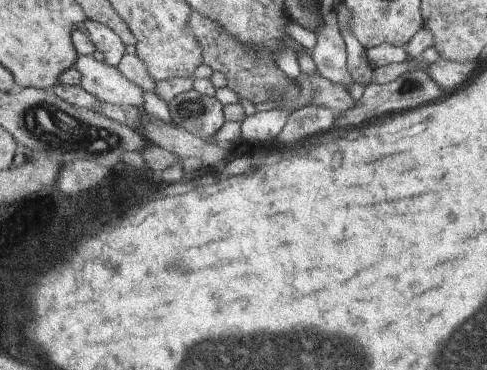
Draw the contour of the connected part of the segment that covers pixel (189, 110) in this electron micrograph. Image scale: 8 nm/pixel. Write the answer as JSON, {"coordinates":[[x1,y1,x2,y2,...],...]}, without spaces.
{"coordinates":[[177,95,170,103,172,121,200,137,212,137,224,125,224,104,216,97,201,95,195,106,180,105,182,95]]}

